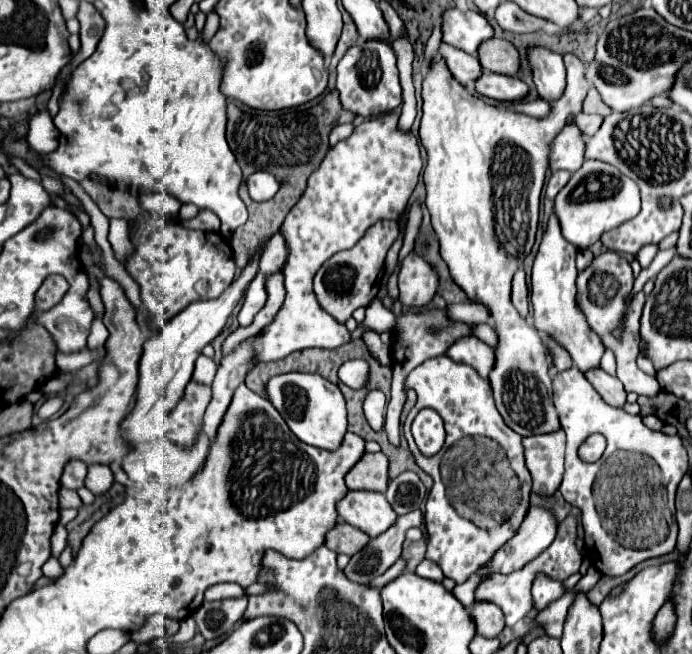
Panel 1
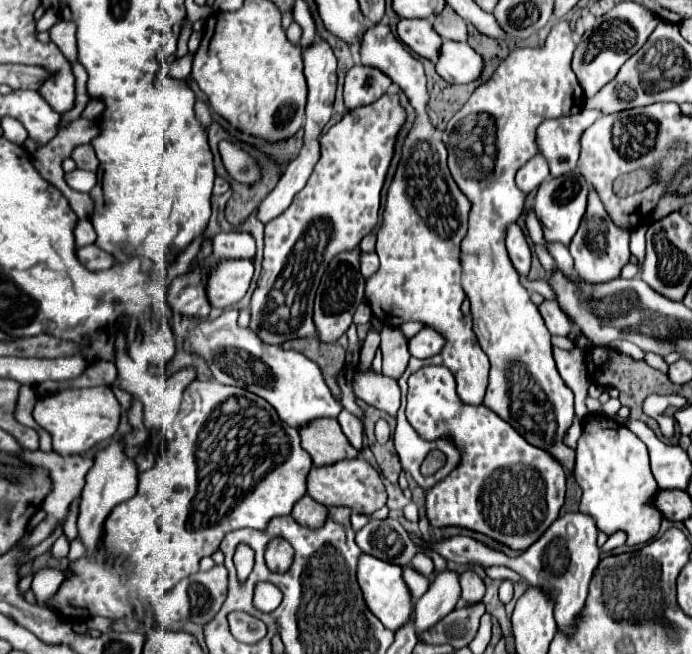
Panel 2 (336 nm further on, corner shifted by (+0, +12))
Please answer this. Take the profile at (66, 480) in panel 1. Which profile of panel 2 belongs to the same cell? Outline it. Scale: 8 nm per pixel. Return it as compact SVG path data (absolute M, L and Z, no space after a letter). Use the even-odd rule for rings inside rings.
M79 498L71 504L71 508L69 508L69 518L67 518L65 528L63 528L63 530L65 530L65 536L67 536L69 542L73 542L73 540L77 538L77 524L75 524L75 522L77 522L77 510L79 510L77 504L79 504Z

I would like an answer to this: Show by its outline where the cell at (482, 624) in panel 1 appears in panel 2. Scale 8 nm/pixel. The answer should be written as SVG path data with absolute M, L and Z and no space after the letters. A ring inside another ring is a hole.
M465 570L459 576L459 584L461 584L461 596L467 602L481 602L483 594L485 594L485 586L483 586L483 580L481 580L481 576L477 572Z

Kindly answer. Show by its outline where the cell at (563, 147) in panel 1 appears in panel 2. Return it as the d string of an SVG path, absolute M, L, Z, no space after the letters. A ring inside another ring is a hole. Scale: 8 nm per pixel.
M533 156L525 166L519 168L515 182L523 194L529 194L547 178L549 178L547 162L543 160L543 156Z

